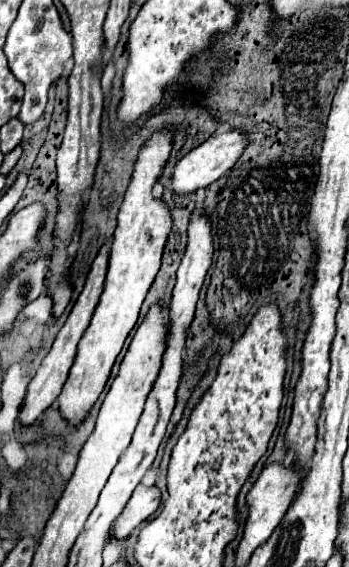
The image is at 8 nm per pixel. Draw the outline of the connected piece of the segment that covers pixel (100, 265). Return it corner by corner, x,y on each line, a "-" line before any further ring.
102,245
100,251
98,251
98,255
96,255
96,259
94,259
94,263
92,263
92,267
90,267
86,285
84,285
82,293
78,295
78,299
76,299
76,303
74,303
74,307
72,307
72,311
70,311
70,315
68,315
64,327
62,327
60,333
56,335
50,353
44,357
44,361
42,361
42,365
38,367
36,375
32,377
32,381
30,381
30,385
28,385
28,393
26,393
24,403
22,403
22,409
20,409
20,415
18,415
18,421
20,421
22,427
30,427
50,405
54,405
56,397
60,395
62,385
64,385
66,379
68,379
68,371
70,371
70,367
72,367
72,363
74,363
74,355
76,355
76,349
78,349
78,341
80,341
80,337
84,335
84,331
88,329
90,319
92,319
92,315
94,315
94,309
96,309
96,305
98,305
98,299
100,299
100,295
102,295
104,279
106,279
106,269
108,269
108,257
110,257
110,249
108,249
108,245

